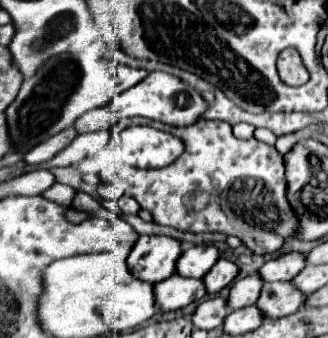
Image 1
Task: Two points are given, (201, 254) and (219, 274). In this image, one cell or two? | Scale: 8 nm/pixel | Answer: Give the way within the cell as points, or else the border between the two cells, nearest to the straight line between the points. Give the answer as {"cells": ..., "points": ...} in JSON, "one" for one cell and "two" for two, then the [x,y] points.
{"cells":"two","points":[[202,279],[219,261],[219,258]]}

